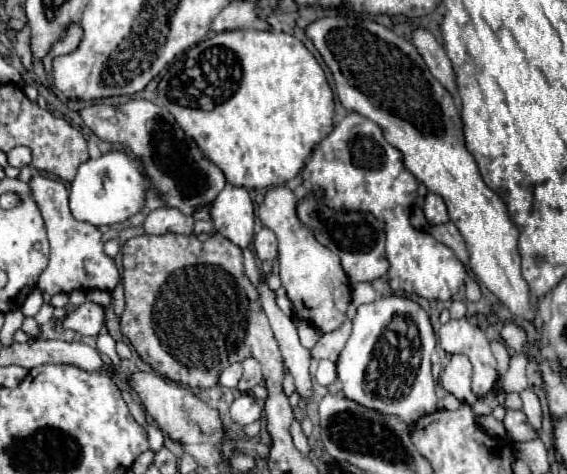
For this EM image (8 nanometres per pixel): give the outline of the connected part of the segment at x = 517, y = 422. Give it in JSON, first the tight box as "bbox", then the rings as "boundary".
{"bbox":[503,408,537,442],"boundary":[[[507,408],[503,424],[505,424],[507,432],[511,434],[513,442],[525,442],[525,440],[531,440],[537,436],[537,432],[531,428],[523,410],[509,410]]]}

